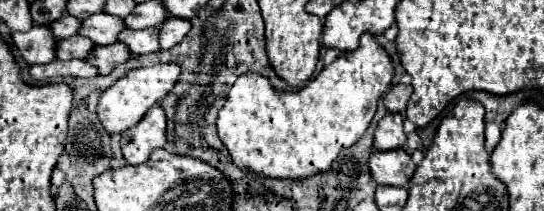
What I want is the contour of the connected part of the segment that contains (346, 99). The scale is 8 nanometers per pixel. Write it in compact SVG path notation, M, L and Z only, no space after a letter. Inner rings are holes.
M372 33L360 37L360 45L354 51L340 53L334 63L326 65L322 73L312 79L306 87L294 91L278 91L270 85L270 79L258 73L244 73L232 85L228 99L218 113L218 137L230 151L232 161L250 173L264 177L290 177L306 179L320 171L326 171L338 153L354 145L368 129L378 99L390 89L394 77L394 63L386 49L376 41Z

